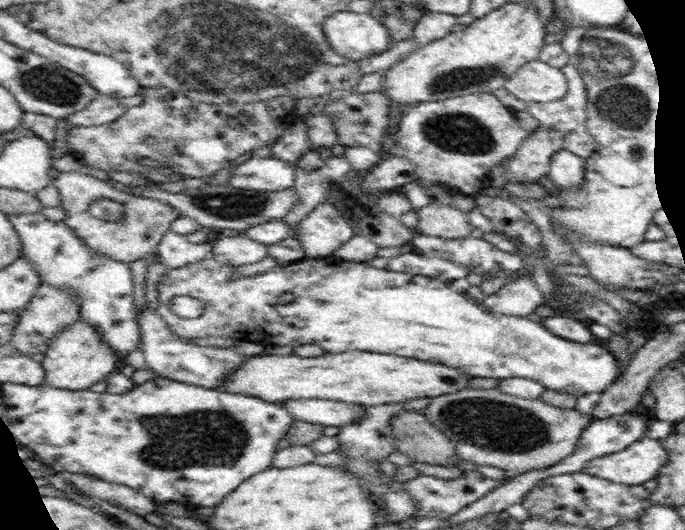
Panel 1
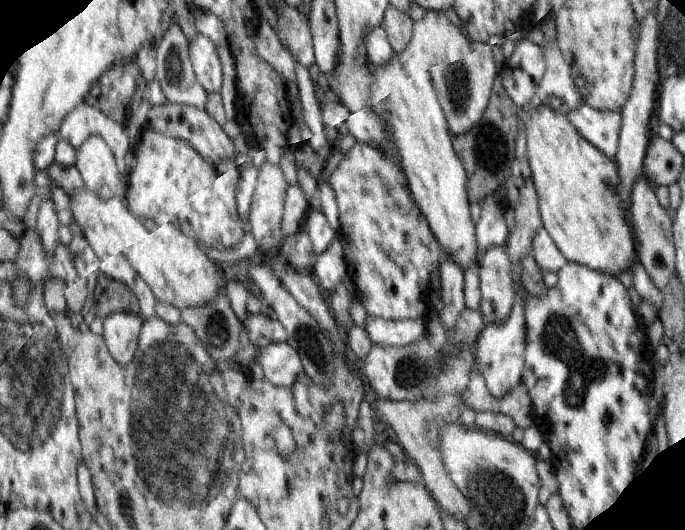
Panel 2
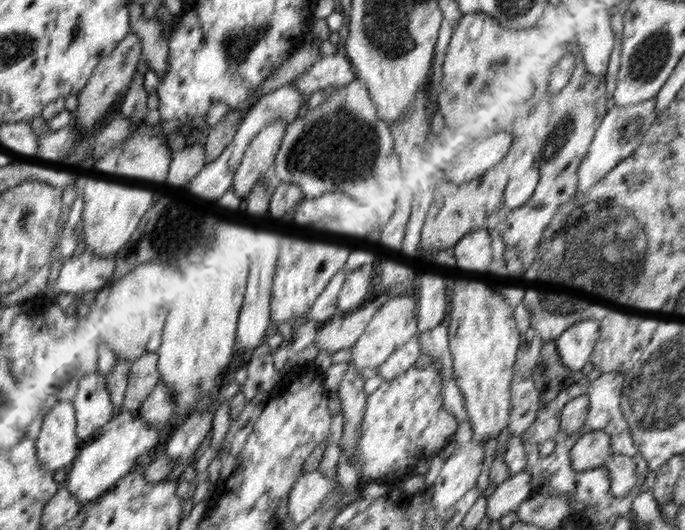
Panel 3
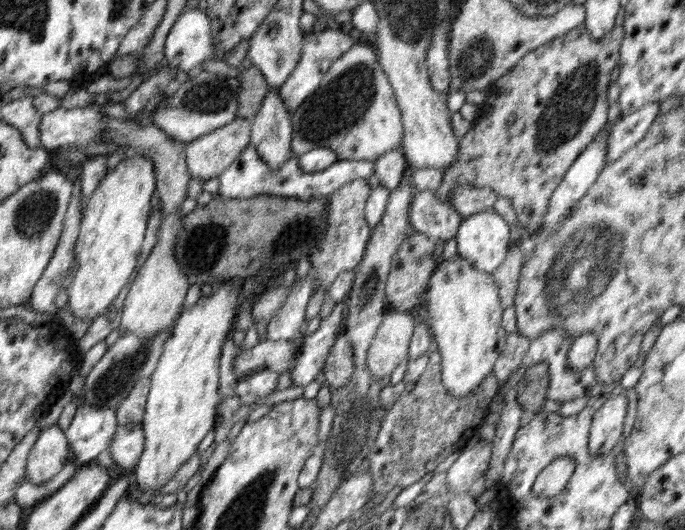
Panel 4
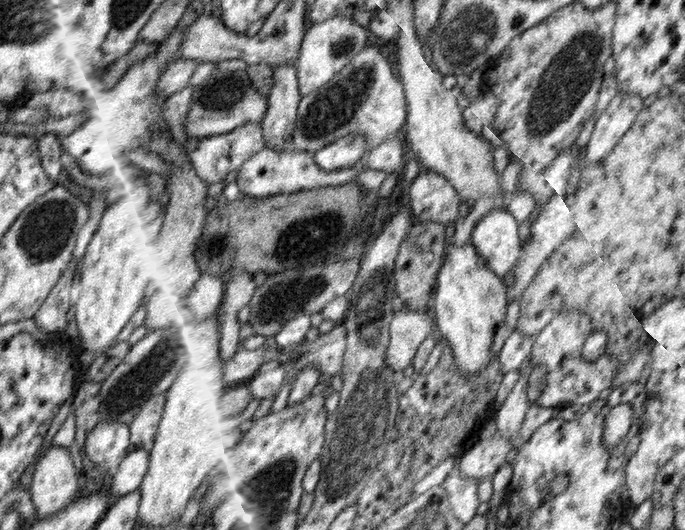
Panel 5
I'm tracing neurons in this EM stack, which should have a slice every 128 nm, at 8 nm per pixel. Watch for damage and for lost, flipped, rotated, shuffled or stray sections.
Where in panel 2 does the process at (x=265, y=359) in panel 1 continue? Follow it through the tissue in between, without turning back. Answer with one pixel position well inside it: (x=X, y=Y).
(x=437, y=183)

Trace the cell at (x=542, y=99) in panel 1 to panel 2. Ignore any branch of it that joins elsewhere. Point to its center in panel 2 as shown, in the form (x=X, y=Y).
(x=93, y=161)

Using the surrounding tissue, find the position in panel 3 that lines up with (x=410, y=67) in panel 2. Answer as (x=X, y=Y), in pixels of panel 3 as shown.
(x=157, y=341)

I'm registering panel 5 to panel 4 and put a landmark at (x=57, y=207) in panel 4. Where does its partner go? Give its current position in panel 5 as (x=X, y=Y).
(x=67, y=223)

